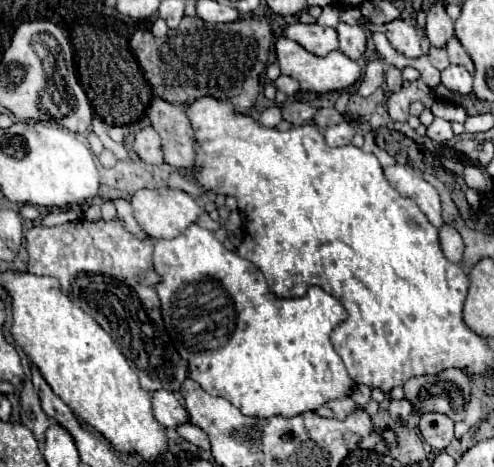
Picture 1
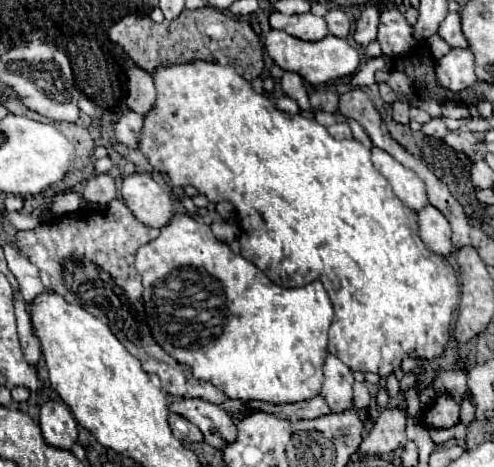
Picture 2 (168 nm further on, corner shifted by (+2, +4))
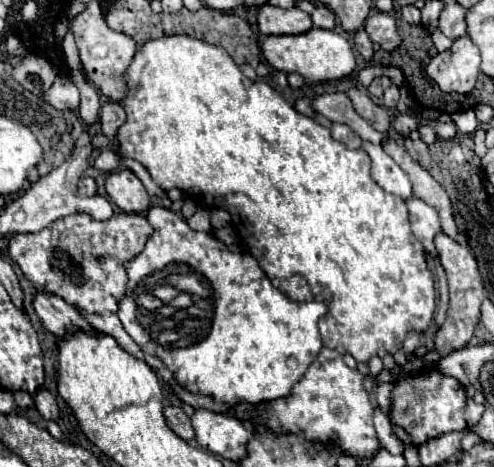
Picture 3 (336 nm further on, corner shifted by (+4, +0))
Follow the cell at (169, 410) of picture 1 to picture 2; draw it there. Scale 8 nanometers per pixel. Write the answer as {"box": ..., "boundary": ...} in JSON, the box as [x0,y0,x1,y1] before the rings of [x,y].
{"box":[170,398,238,450],"boundary":[[[200,398],[178,400],[170,404],[170,412],[180,414],[188,418],[192,424],[196,424],[204,434],[204,442],[214,446],[216,450],[224,450],[228,444],[236,440],[238,430],[230,414],[226,414],[226,410],[206,400]]]}

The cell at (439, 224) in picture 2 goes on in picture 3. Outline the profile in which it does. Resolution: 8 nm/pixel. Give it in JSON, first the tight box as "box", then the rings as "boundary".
{"box":[408,198,440,262],"boundary":[[[412,198],[408,202],[408,212],[410,212],[410,224],[412,224],[412,234],[422,242],[426,254],[438,262],[438,252],[436,252],[436,244],[434,238],[436,234],[440,234],[440,218],[436,214],[436,210],[432,210],[432,206],[428,206],[426,202]]]}

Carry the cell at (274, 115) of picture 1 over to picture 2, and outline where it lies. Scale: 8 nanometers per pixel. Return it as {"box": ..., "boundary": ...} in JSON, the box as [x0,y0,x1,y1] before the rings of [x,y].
{"box":[274,95,301,115],"boundary":[[[286,95],[282,96],[282,98],[278,98],[278,100],[274,100],[274,104],[276,104],[282,112],[286,112],[290,115],[298,114],[301,111],[297,103]]]}

